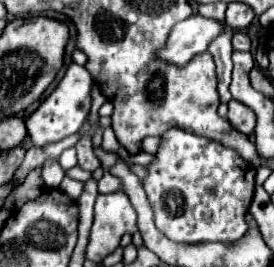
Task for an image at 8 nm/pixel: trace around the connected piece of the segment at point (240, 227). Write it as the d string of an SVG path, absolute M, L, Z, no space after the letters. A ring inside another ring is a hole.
M183 129L167 131L143 187L155 211L157 229L171 241L231 243L247 233L245 213L253 199L255 169L237 151L219 147L219 143L199 139Z

